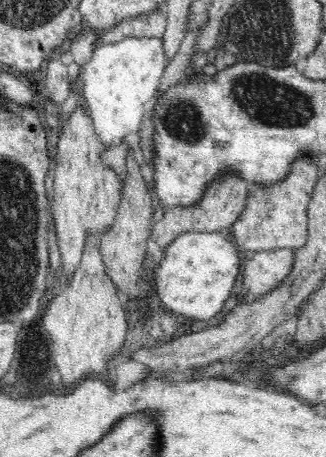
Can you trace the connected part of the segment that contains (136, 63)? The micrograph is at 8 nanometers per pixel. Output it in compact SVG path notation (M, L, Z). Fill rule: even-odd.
M125 38L122 41L94 48L93 55L79 75L81 101L92 120L95 133L107 147L129 133L139 131L145 113L153 105L159 79L167 65L161 38Z

